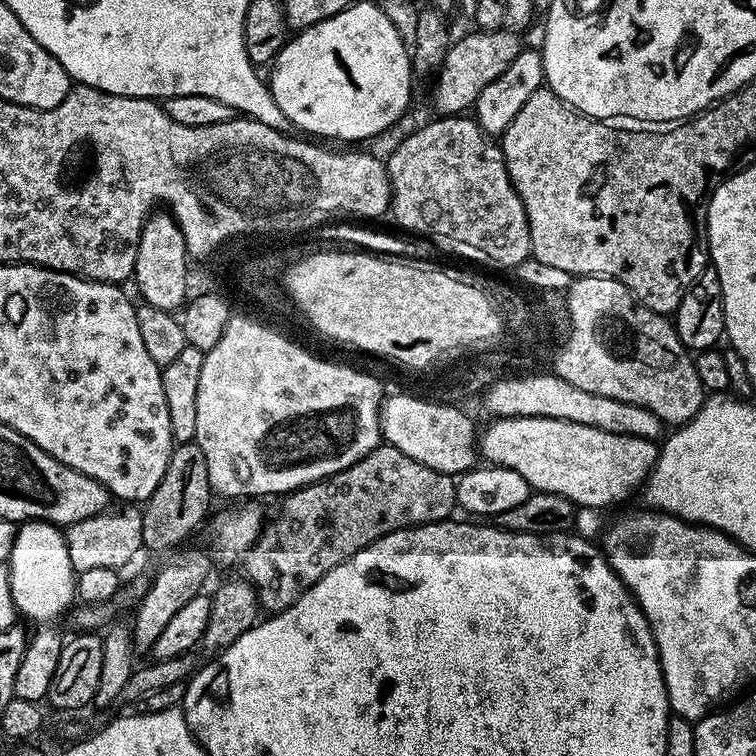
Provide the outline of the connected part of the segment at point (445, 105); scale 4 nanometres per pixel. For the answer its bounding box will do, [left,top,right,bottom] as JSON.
[432,30,511,116]

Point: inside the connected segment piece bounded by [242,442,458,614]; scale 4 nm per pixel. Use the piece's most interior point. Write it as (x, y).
(317, 527)

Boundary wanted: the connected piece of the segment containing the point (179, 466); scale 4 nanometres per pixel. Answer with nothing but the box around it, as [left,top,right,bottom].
[142,443,214,552]

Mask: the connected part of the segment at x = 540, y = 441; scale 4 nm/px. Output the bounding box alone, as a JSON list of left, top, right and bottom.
[478,416,658,510]

